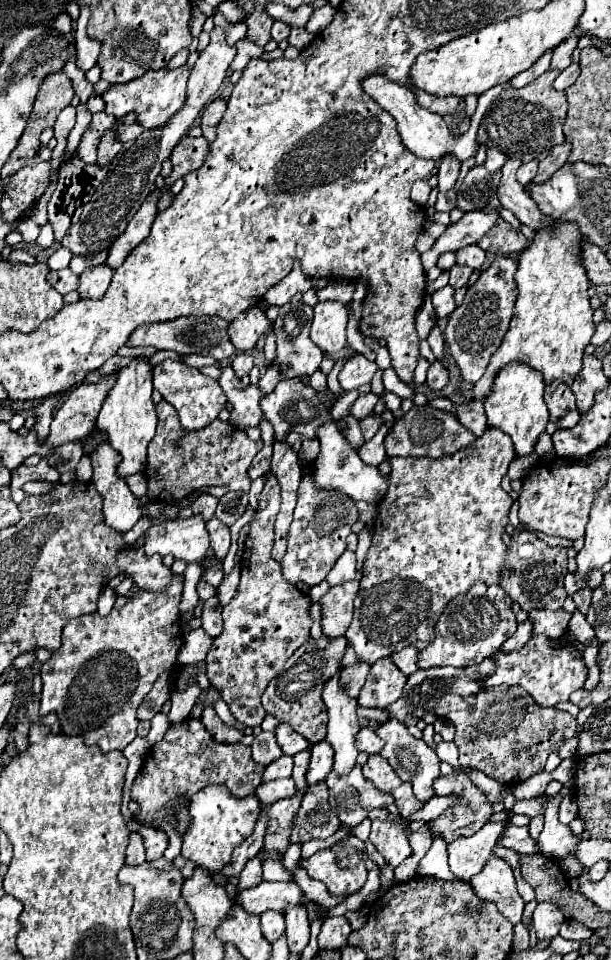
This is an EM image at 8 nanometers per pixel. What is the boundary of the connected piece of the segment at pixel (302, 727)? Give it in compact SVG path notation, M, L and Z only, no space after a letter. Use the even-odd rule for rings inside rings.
M345 637L329 639L309 639L305 645L301 645L299 651L295 651L289 661L285 663L281 675L277 675L263 693L263 707L269 715L273 715L277 721L289 723L299 735L303 735L311 745L325 739L327 733L327 709L321 699L321 691L327 679L335 675L335 669L341 665L343 653L347 647Z

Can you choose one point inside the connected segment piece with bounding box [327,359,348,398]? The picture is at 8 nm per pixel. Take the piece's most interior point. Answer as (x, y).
(333, 384)

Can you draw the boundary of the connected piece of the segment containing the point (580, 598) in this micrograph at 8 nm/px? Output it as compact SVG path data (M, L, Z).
M583 587L583 589L579 589L575 595L573 595L573 601L575 601L575 605L577 605L577 609L581 611L581 613L587 613L587 609L589 609L589 603L591 603L591 587Z

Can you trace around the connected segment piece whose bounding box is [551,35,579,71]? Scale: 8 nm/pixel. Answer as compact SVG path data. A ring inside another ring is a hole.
M577 35L567 37L567 39L555 49L553 61L551 61L551 69L559 69L559 71L567 69L567 67L571 65L571 53L575 51L577 43L579 43L579 37L577 37Z

